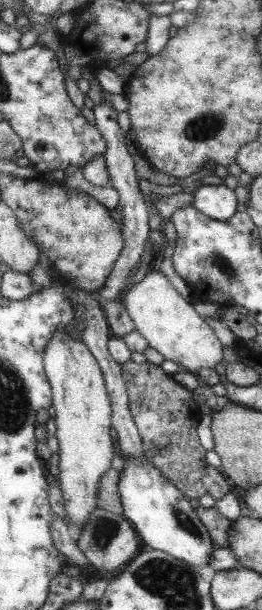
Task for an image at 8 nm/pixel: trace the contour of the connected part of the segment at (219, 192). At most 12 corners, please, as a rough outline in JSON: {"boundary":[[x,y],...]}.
{"boundary":[[200,185],[191,205],[227,221],[237,201],[224,185]]}

